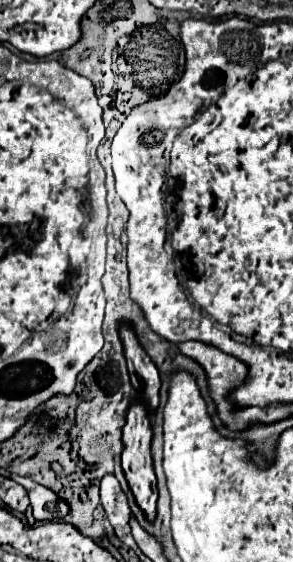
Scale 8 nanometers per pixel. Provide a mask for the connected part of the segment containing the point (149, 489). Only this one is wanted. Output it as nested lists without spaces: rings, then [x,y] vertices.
[[[134,400],[130,410],[128,410],[128,418],[126,418],[124,434],[122,434],[122,442],[124,442],[122,468],[124,468],[126,480],[130,484],[130,490],[132,490],[134,498],[136,498],[136,504],[144,510],[148,522],[154,522],[156,520],[158,488],[156,488],[156,476],[154,476],[154,468],[152,468],[150,440],[152,440],[152,428],[150,428],[150,420],[148,420],[148,410],[146,410],[146,406],[140,400]]]

